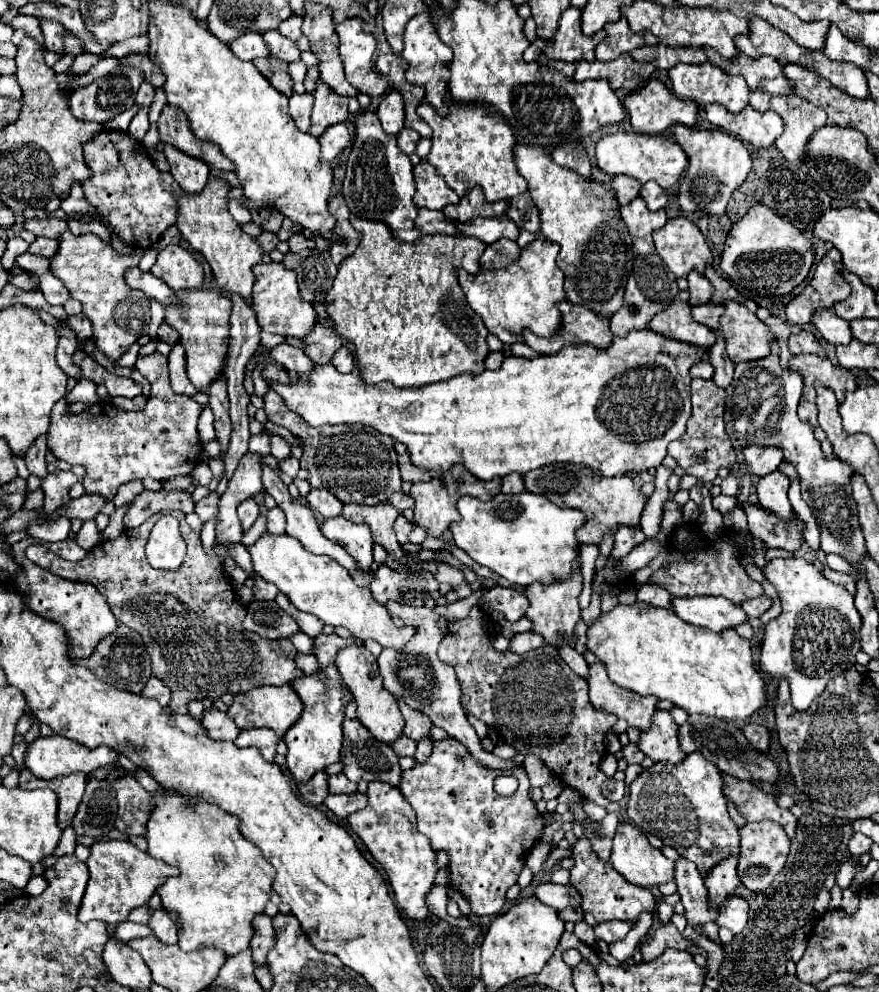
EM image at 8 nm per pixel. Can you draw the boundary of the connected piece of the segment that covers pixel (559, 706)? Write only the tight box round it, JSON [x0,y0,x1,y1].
[439,607,617,807]

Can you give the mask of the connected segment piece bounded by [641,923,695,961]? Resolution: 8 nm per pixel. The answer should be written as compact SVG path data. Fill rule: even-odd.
M669 923L669 925L657 925L653 935L641 943L641 953L643 953L645 961L653 961L655 957L659 957L669 947L679 949L679 951L687 951L693 945L695 945L693 941L683 939L681 933L677 931L677 927Z

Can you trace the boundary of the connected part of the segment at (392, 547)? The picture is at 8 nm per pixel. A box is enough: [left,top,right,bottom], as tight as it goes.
[343,503,409,567]

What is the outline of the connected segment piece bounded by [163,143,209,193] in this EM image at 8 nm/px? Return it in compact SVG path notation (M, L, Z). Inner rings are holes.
M169 143L163 145L163 153L169 161L171 175L181 185L181 189L195 193L195 191L201 191L205 187L207 177L209 177L209 167L203 161L181 153L179 149L175 149Z

